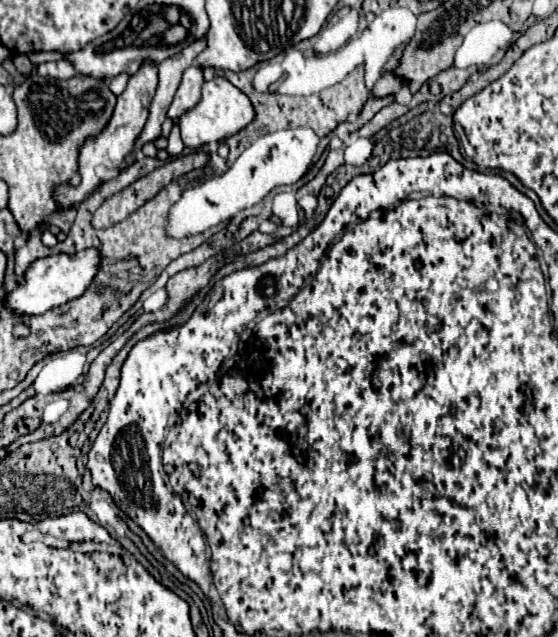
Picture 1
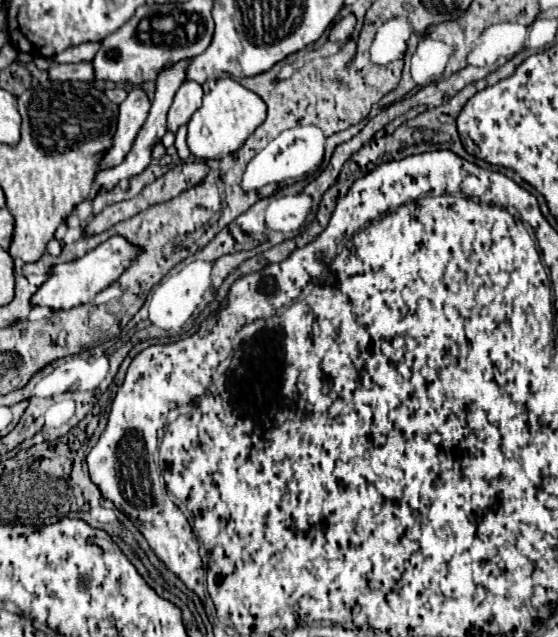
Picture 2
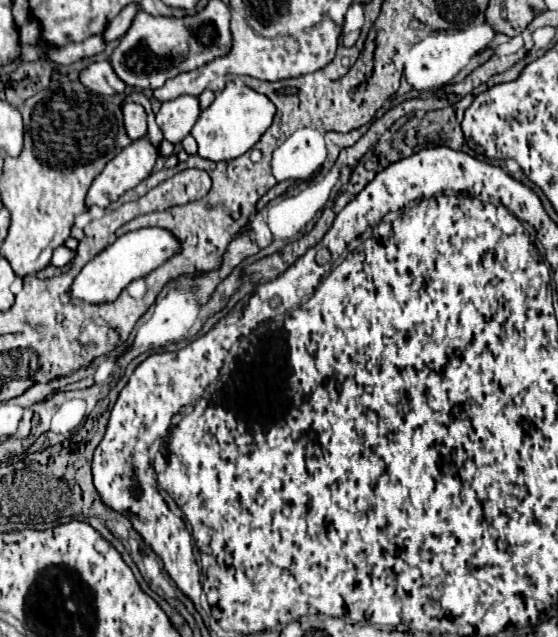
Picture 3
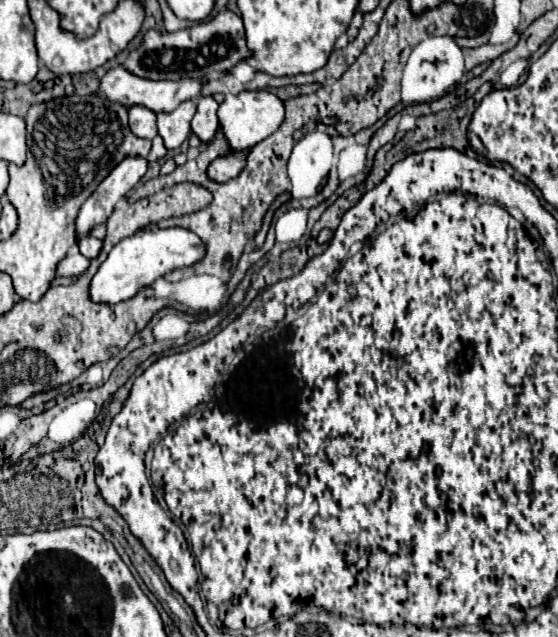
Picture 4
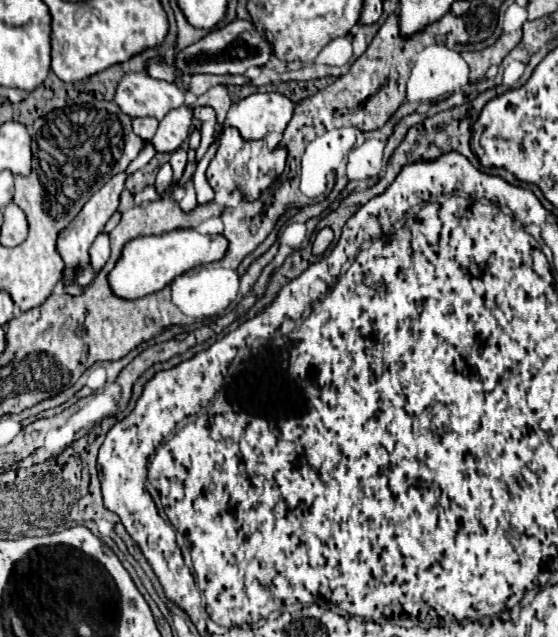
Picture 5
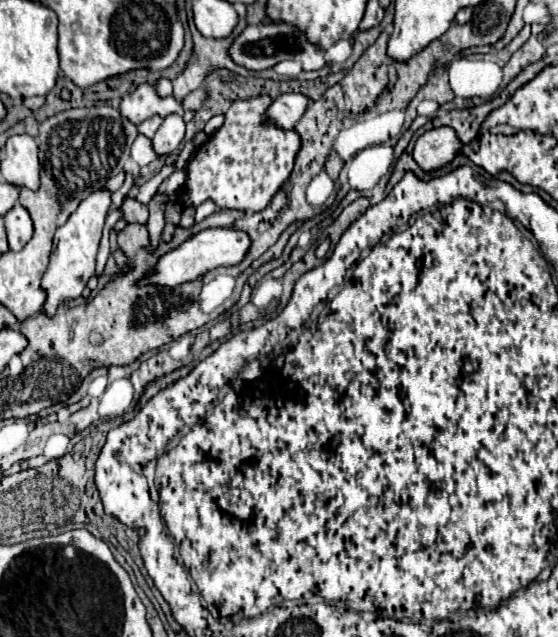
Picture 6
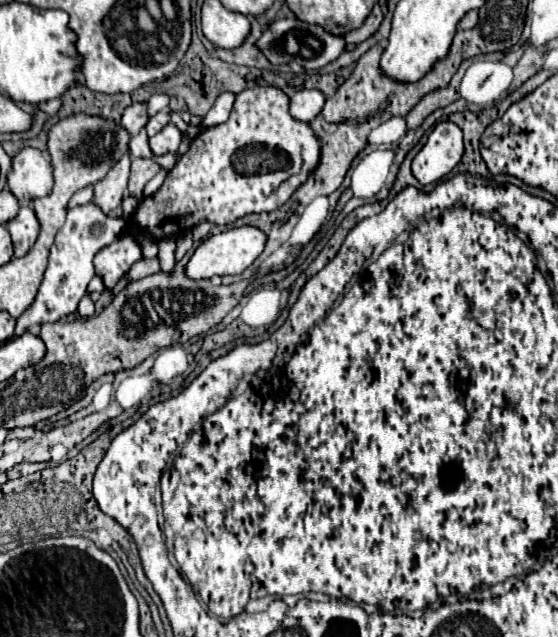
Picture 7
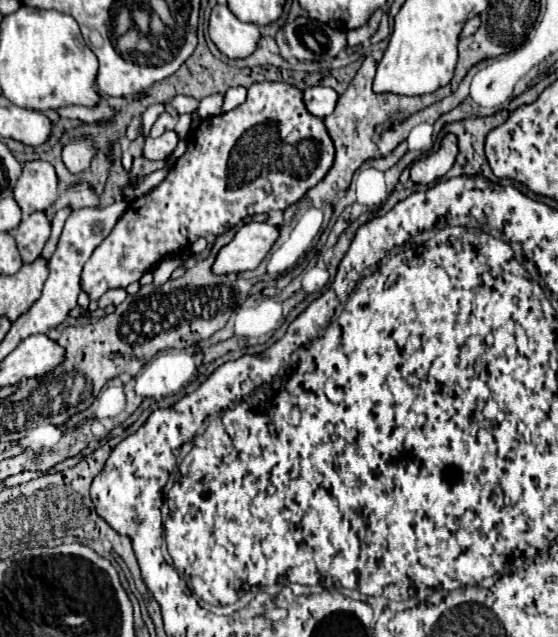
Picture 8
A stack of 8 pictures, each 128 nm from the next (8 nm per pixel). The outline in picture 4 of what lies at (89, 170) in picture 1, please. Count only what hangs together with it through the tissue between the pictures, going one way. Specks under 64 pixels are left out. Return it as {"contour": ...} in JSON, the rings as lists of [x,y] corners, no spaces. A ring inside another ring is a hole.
{"contour":[[[132,106],[128,110],[130,118],[130,130],[140,138],[154,138],[156,132],[156,114],[144,106]]]}

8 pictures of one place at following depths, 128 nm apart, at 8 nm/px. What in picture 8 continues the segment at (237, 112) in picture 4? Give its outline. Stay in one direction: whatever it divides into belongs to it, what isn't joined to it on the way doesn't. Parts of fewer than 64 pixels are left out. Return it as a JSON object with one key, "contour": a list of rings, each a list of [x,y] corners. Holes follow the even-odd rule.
{"contour":[[[314,86],[314,88],[304,90],[304,106],[316,118],[328,116],[334,110],[336,100],[338,100],[338,94],[326,86]]]}

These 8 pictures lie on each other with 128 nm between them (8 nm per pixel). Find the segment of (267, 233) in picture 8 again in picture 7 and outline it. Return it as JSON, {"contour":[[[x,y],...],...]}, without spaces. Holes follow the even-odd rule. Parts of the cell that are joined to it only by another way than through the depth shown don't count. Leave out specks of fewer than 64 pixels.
{"contour":[[[242,226],[220,234],[210,234],[200,240],[198,248],[194,250],[192,258],[184,268],[184,276],[188,276],[190,280],[202,280],[202,278],[224,276],[224,274],[240,274],[260,256],[260,252],[264,250],[264,242],[266,236],[254,226]]]}

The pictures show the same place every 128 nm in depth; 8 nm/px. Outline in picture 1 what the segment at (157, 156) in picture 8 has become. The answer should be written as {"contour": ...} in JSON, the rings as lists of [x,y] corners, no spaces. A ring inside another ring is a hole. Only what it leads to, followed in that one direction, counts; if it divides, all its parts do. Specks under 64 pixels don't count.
{"contour":[[[192,64],[184,70],[184,76],[182,76],[182,82],[180,82],[180,88],[170,104],[170,110],[168,110],[168,118],[176,120],[180,118],[186,110],[190,110],[192,106],[198,104],[200,100],[200,86],[202,86],[204,78],[202,78],[202,68]]]}

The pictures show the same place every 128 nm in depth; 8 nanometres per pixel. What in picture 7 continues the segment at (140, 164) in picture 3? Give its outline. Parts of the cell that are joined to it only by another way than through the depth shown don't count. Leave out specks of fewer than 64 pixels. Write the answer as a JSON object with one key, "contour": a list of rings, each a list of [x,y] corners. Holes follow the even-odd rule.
{"contour":[[[94,202],[68,210],[68,218],[66,218],[64,226],[58,230],[56,240],[50,248],[48,268],[44,272],[44,280],[40,284],[38,296],[36,296],[34,304],[18,318],[14,336],[20,336],[24,330],[28,330],[32,326],[40,326],[44,322],[56,322],[78,308],[80,298],[86,294],[88,284],[96,274],[94,272],[96,252],[100,252],[104,246],[112,244],[120,236],[122,226],[124,226],[124,220],[114,220],[114,218],[106,216],[102,212],[102,208]]]}

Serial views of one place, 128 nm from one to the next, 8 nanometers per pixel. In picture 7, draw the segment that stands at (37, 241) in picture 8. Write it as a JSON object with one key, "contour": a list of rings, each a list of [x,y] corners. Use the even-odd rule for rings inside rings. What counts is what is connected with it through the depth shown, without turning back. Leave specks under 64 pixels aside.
{"contour":[[[20,202],[20,210],[18,210],[16,218],[8,220],[6,226],[12,234],[14,256],[24,256],[32,248],[32,244],[38,236],[38,230],[40,230],[40,224],[34,216],[34,210],[32,210],[30,202]]]}

